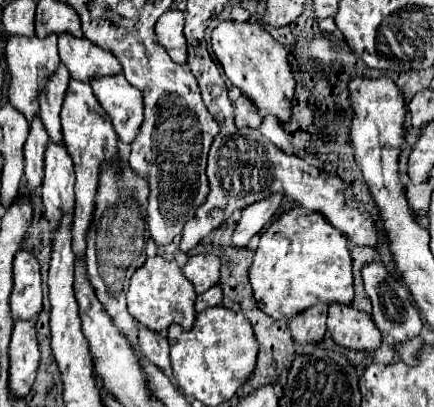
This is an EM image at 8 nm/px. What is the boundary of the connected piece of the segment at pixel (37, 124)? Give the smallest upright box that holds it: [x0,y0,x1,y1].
[23,116,49,190]

